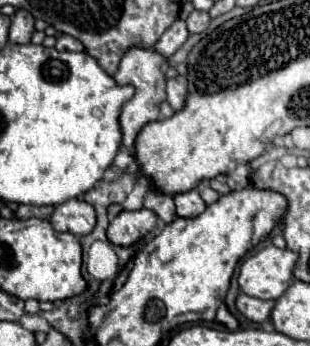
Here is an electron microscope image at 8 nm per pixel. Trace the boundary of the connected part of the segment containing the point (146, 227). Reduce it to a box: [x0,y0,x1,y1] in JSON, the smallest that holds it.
[107,209,157,247]

